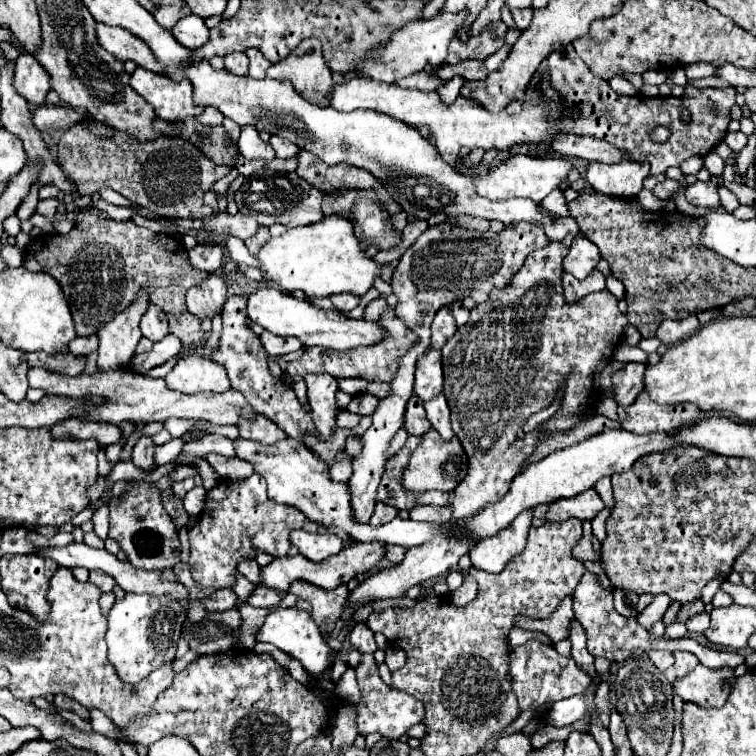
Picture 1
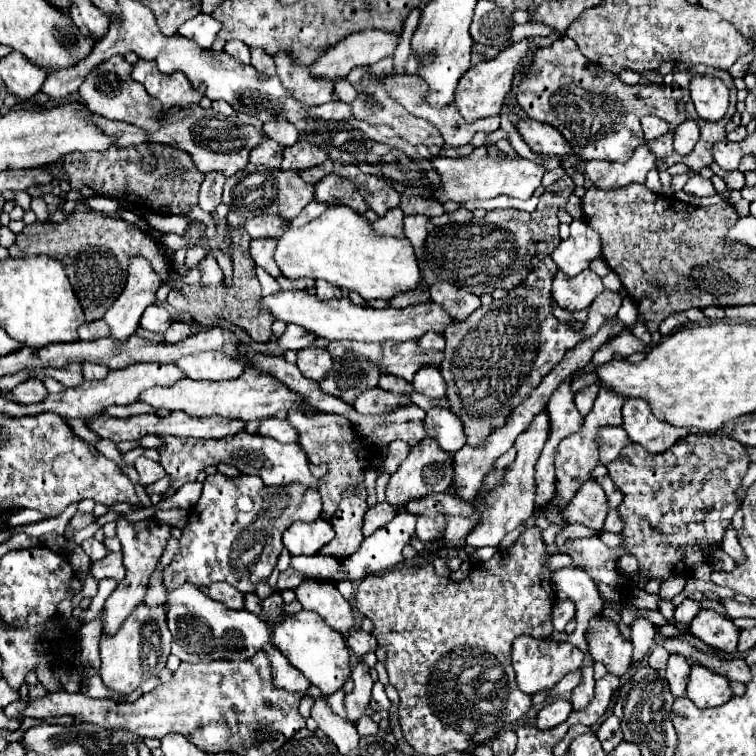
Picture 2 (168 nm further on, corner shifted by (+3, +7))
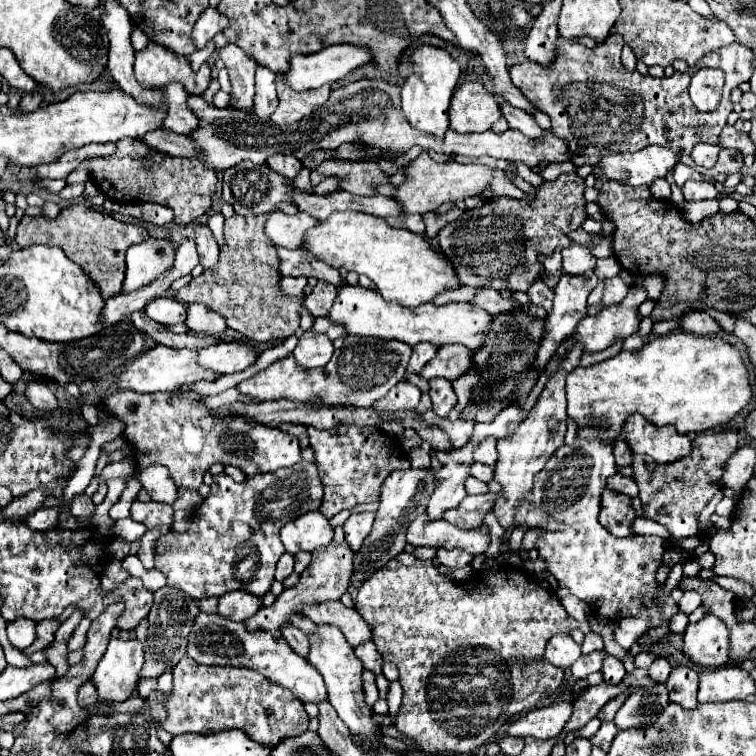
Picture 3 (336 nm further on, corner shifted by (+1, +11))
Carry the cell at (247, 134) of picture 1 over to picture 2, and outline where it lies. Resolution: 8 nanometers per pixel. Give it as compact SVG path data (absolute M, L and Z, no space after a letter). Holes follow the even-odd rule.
M264 138L262 144L256 146L254 152L250 152L250 162L264 168L280 168L280 162L282 162L280 144L276 144L270 138Z

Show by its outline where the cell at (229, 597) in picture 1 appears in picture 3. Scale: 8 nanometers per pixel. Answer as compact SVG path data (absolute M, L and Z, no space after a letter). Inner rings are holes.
M244 590L226 592L224 596L218 598L218 614L228 620L244 622L250 616L254 616L258 612L258 608L260 608L260 598L252 596L250 592L244 592Z

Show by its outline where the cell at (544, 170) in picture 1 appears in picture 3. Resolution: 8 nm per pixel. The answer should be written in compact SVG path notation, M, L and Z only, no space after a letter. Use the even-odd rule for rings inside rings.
M422 152L414 162L404 168L406 180L396 186L392 200L396 200L404 214L424 214L436 210L444 202L464 200L468 196L478 196L490 184L490 168L488 166L474 166L474 164L460 164L460 162L446 162L438 164L430 158L428 152Z

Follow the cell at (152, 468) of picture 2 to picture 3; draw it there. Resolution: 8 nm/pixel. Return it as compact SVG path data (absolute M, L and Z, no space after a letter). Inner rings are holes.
M150 466L144 472L138 474L142 486L146 488L146 492L150 494L150 498L154 502L162 502L162 504L174 504L178 498L178 488L168 472L168 468L164 466Z

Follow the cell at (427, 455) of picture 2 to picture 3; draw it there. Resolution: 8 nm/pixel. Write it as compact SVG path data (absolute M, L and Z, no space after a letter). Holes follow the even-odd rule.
M396 470L392 472L384 484L380 494L380 506L376 510L376 520L372 526L372 532L366 536L362 548L354 554L354 576L368 578L372 572L378 572L378 568L384 568L388 560L398 556L406 546L406 532L408 524L426 512L426 504L434 492L434 472L432 470Z

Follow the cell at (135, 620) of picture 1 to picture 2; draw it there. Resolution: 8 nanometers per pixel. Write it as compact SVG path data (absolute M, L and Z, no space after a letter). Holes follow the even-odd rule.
M138 604L116 634L102 634L100 678L108 688L116 692L134 692L140 682L148 680L150 676L158 676L158 672L166 666L166 660L170 656L170 642L172 634L166 624L164 606Z

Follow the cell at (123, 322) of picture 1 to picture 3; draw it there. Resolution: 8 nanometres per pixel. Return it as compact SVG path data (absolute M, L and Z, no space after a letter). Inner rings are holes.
M148 238L126 252L126 280L124 292L142 288L156 280L158 274L168 270L174 264L176 250L172 248L170 240L162 238Z

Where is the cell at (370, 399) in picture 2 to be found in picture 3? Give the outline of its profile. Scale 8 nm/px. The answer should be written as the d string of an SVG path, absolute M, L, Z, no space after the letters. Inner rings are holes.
M402 380L400 384L396 384L384 398L380 398L378 402L374 402L372 408L376 408L378 412L398 412L398 410L416 410L420 402L420 390Z

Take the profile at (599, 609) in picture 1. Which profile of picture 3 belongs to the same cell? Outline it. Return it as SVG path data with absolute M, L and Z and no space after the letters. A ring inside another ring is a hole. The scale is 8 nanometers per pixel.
M608 656L604 660L602 674L604 674L604 682L608 682L608 684L620 684L622 678L624 678L624 674L626 674L626 670L624 670L624 664L618 658Z

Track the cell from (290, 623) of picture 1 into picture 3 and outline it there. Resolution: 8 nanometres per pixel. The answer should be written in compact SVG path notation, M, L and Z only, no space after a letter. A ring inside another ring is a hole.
M318 626L316 636L308 636L308 640L310 640L308 660L316 670L320 670L320 674L324 678L324 684L326 684L326 690L328 690L328 700L336 708L342 722L356 736L356 744L358 746L364 744L364 748L370 748L370 750L386 748L380 742L382 726L372 720L374 710L372 710L372 706L368 706L364 702L364 690L362 690L362 670L364 670L364 666L356 658L354 648L350 648L350 644L344 640L342 632L338 632L338 628L332 628L332 626Z

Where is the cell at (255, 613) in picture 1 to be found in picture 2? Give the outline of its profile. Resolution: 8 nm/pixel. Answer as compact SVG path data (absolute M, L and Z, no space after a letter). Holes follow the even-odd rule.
M280 592L270 594L270 596L262 602L262 614L264 614L266 618L272 618L272 616L282 616L282 614L284 614L284 600L282 600Z

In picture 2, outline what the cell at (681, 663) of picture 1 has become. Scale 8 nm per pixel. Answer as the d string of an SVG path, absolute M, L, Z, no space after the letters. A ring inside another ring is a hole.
M670 654L664 678L668 680L668 686L674 696L684 696L686 694L686 684L690 676L690 666L684 656L680 654Z

